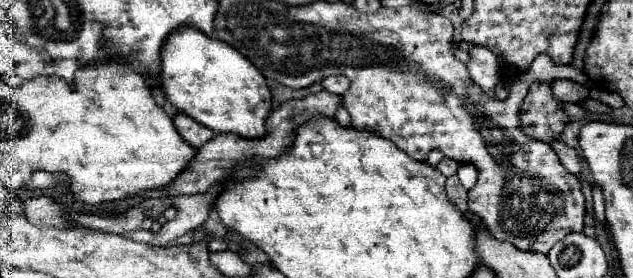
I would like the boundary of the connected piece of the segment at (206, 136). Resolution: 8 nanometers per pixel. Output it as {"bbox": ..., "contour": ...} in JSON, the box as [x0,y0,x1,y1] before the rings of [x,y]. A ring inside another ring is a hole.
{"bbox":[173,114,215,148],"contour":[[[177,114],[177,116],[173,118],[173,124],[175,124],[177,132],[181,134],[181,138],[187,140],[189,146],[193,146],[193,148],[201,148],[201,146],[203,146],[207,140],[211,140],[213,134],[215,134],[211,128],[207,128],[207,126],[199,124],[199,122],[195,122],[195,120],[189,118],[187,114]]]}

